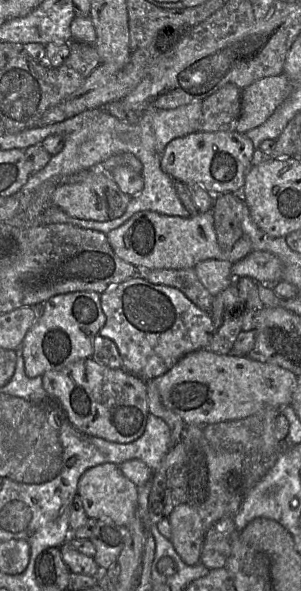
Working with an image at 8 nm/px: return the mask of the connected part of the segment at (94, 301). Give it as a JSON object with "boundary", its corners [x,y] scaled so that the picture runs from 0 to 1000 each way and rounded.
{"boundary":[[[262,492],[186,499],[143,513],[140,530],[90,562],[70,589],[83,631],[93,638],[140,636],[163,626],[186,626],[269,607],[306,606],[316,572],[352,547],[336,518],[336,499],[316,492]]]}

